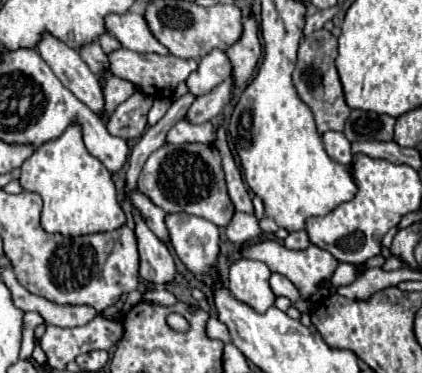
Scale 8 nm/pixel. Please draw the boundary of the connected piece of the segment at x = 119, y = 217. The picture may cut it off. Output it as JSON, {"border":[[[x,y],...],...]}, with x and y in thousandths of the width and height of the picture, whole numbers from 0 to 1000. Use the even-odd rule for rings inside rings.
{"border":[[[166,330],[166,340],[137,373],[100,383],[52,437],[43,485],[62,512],[81,512],[100,528],[100,609],[114,625],[185,635],[270,619],[299,598],[294,566],[280,550],[280,517],[265,469],[227,421],[204,405],[190,330]]]}

